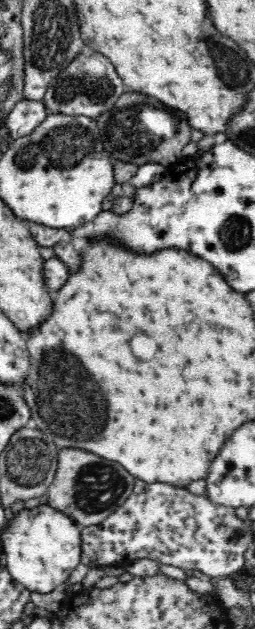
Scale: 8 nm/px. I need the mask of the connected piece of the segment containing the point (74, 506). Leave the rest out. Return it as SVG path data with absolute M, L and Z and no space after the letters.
M75 448L58 451L55 479L47 490L47 505L64 513L79 528L98 525L121 506L134 490L135 478L121 465L98 455Z

